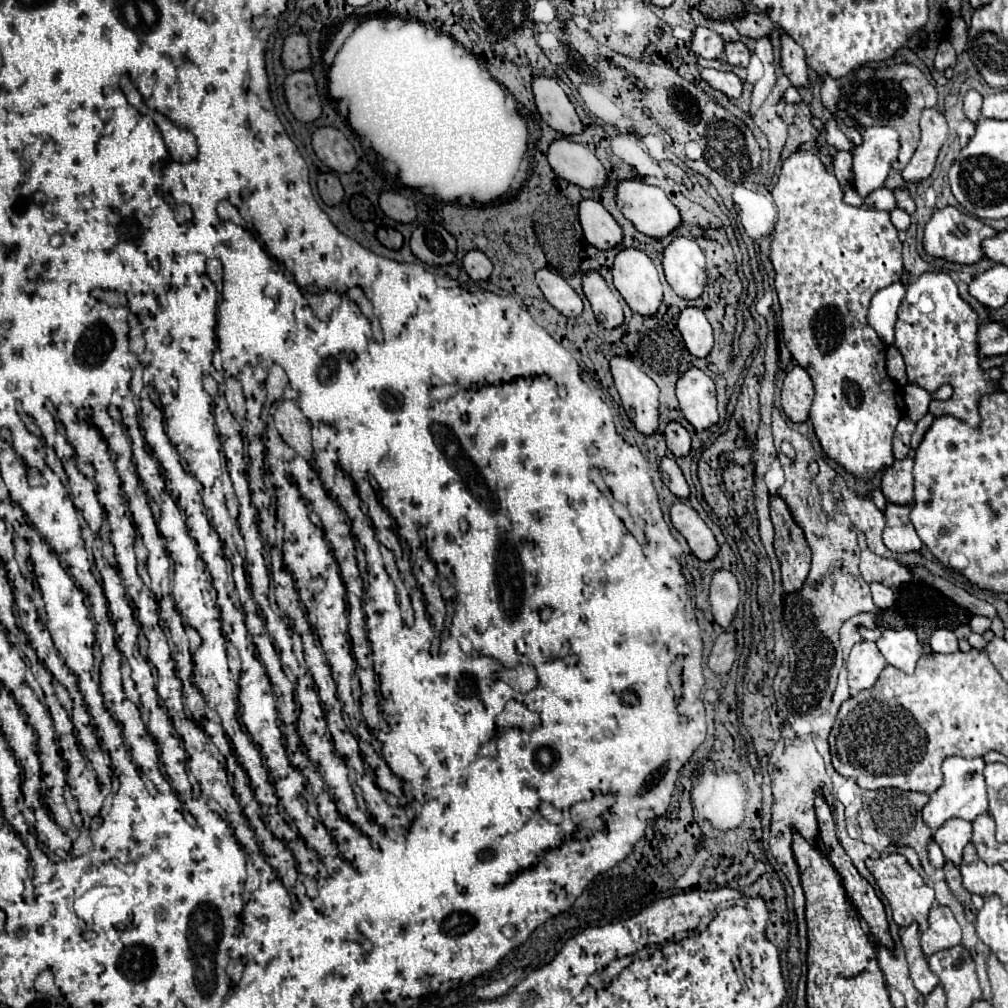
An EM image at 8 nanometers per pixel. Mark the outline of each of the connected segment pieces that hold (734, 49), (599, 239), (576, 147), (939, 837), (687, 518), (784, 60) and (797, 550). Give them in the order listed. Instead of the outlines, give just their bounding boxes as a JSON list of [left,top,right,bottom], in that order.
[[724,42,750,66],[578,198,622,250],[546,138,606,188],[934,818,972,866],[670,500,718,560],[780,34,810,88],[770,498,810,594]]

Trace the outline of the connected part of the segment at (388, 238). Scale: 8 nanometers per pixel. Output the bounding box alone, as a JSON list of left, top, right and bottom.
[376,228,402,250]

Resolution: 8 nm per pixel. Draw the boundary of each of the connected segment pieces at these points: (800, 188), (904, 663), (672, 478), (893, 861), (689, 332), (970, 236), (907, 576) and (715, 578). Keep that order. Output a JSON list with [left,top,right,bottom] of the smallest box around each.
[[770,150,906,480],[876,628,924,674],[660,458,690,498],[866,854,934,932],[678,306,712,358],[922,206,996,264],[860,546,912,588],[710,570,740,628]]

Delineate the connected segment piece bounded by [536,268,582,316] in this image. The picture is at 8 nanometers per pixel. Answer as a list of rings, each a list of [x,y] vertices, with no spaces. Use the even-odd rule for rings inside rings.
[[[538,270],[536,282],[544,294],[544,298],[564,316],[580,316],[582,314],[582,298],[568,286],[568,282],[552,272],[552,270]]]

